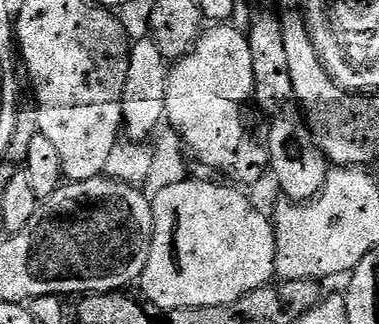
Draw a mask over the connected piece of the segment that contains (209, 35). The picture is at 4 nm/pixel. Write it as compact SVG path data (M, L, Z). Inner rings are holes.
M228 22L212 26L201 31L195 48L179 61L168 74L168 110L166 120L174 126L187 151L197 156L208 168L221 172L229 181L237 185L256 184L269 171L268 149L252 137L248 129L248 120L244 117L244 107L253 99L255 90L254 67L250 62L250 46L247 35ZM216 64L216 76L210 73L210 67Z

